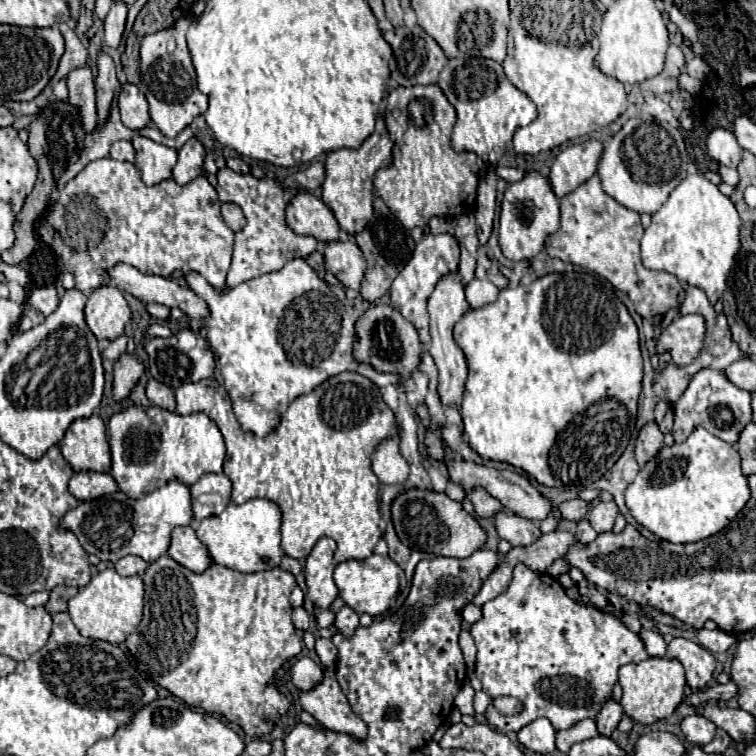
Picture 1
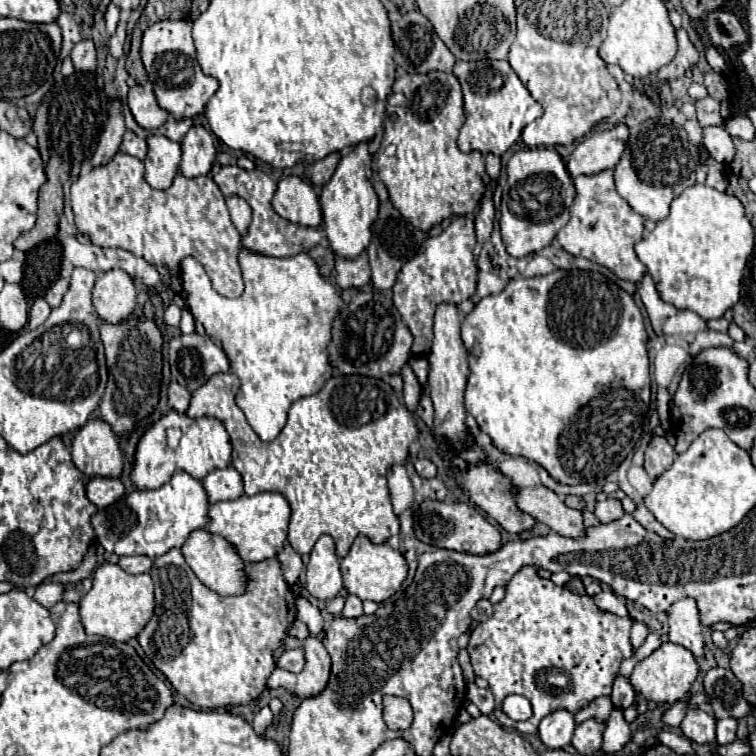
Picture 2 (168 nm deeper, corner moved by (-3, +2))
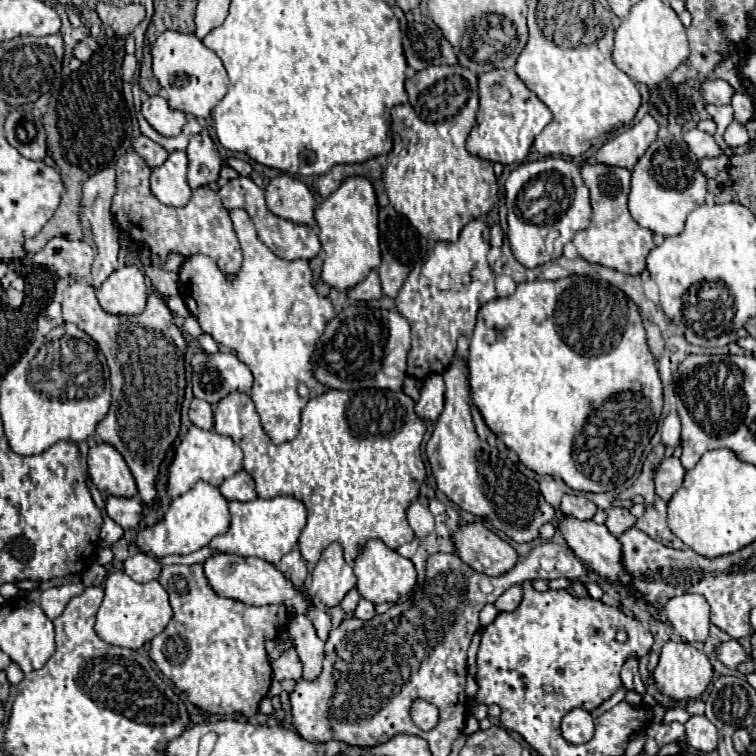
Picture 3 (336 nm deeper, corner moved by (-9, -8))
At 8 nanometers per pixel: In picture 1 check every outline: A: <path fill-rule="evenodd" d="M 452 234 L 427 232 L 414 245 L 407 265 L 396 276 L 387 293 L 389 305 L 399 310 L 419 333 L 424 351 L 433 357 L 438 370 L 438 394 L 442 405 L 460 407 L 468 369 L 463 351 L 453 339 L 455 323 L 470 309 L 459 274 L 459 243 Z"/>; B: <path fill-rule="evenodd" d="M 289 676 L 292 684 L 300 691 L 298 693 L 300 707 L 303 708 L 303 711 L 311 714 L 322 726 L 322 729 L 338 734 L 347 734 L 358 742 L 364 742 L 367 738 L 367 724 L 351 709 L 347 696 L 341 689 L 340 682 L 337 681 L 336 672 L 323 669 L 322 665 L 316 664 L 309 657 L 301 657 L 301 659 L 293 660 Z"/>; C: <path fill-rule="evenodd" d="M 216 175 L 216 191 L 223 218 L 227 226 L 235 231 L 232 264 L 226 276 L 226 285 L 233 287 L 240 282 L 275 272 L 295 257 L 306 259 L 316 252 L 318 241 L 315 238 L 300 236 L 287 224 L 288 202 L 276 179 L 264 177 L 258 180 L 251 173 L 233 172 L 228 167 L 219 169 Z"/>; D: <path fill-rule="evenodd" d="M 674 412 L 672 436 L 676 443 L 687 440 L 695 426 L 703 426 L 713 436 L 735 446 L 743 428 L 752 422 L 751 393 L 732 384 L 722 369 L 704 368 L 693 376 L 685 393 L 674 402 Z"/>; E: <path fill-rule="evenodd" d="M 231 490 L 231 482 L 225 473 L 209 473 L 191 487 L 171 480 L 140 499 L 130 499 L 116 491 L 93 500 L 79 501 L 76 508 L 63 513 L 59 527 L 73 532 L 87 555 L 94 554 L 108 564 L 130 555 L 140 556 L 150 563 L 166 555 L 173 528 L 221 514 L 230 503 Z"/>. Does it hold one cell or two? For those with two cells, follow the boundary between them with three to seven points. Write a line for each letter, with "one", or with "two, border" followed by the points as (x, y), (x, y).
A: two, border (456, 271), (446, 273), (434, 285), (428, 296), (427, 316), (430, 338), (428, 351)
B: two, border (324, 669), (322, 679), (316, 685), (308, 691), (300, 691)
C: two, border (220, 203), (234, 203), (241, 212), (244, 221), (243, 227), (235, 232)
D: one
E: two, border (189, 487), (190, 505), (193, 522)

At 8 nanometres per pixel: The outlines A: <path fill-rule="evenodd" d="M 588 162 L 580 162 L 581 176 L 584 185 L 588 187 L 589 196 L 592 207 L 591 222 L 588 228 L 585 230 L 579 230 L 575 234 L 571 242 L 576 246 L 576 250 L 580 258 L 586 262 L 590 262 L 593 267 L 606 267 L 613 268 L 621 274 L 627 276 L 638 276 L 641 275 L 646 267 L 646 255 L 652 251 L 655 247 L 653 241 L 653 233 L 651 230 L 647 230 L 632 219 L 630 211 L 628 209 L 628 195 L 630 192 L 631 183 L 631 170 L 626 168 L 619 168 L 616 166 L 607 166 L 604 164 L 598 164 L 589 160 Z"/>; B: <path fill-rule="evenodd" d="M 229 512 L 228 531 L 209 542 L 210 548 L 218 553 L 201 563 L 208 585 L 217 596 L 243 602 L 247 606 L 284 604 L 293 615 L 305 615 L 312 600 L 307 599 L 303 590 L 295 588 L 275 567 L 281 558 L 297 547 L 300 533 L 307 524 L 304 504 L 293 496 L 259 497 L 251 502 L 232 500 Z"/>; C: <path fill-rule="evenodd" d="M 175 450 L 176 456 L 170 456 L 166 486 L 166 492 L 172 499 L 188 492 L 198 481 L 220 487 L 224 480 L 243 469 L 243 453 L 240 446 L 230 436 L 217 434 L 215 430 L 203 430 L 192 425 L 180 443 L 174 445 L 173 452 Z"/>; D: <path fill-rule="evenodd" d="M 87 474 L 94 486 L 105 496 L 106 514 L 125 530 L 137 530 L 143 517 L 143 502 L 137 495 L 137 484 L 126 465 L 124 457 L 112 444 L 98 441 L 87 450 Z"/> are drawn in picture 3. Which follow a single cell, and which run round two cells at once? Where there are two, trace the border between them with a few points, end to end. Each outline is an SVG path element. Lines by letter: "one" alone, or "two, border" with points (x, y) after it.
A: one
B: two, border (218, 552), (224, 551), (245, 557), (259, 557), (274, 565)
C: one
D: two, border (137, 495), (132, 497), (119, 495), (105, 496)

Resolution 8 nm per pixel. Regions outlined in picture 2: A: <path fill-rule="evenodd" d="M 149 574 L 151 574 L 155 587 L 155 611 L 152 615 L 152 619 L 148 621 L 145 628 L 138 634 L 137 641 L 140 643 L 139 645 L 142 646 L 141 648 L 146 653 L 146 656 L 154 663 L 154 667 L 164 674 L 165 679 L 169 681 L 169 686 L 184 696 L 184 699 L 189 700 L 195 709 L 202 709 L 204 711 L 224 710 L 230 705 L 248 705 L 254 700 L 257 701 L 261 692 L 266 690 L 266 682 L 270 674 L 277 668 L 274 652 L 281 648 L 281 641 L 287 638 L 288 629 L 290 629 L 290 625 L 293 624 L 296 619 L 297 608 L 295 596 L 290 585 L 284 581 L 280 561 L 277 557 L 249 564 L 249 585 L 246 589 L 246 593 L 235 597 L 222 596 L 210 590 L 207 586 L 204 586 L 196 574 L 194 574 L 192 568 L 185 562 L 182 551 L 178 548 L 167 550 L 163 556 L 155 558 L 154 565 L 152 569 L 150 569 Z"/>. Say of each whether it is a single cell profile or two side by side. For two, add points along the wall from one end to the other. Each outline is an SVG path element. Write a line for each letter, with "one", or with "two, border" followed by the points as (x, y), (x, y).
A: one

